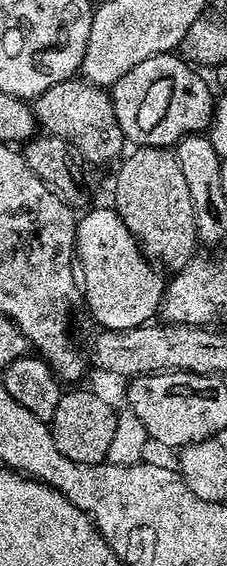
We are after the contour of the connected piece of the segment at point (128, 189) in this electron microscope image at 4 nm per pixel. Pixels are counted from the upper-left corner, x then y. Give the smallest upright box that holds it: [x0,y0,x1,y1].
[111,147,199,273]

